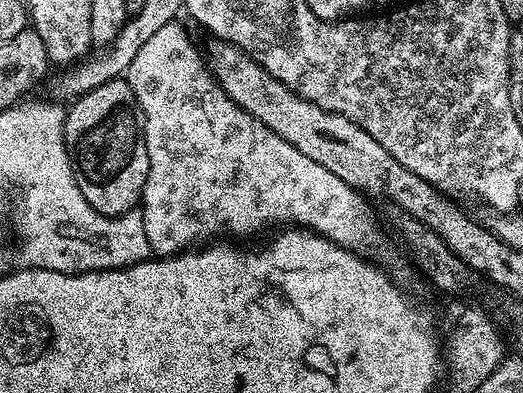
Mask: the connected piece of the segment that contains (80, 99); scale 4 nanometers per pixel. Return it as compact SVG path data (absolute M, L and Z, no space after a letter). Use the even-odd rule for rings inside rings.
M115 78L101 84L101 88L93 88L88 94L78 95L74 101L71 110L69 106L65 114L63 140L71 154L71 164L75 168L75 179L81 188L81 196L85 196L85 200L89 200L97 212L118 218L120 214L140 205L145 180L149 176L149 152L145 148L143 113L137 104L137 96L133 96L133 88L129 88L126 80Z

